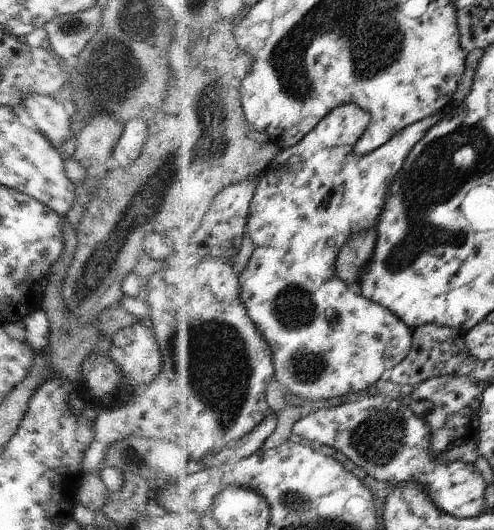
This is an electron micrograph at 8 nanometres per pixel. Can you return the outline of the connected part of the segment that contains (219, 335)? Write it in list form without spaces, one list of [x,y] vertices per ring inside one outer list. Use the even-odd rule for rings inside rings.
[[[210,257],[197,265],[193,265],[192,268],[166,267],[166,270],[159,270],[156,274],[144,278],[144,285],[145,289],[142,298],[148,306],[148,316],[151,320],[150,327],[155,332],[155,337],[161,350],[163,359],[162,370],[149,386],[142,388],[125,405],[120,404],[118,408],[108,408],[97,414],[95,420],[95,439],[90,445],[89,450],[85,452],[85,457],[82,461],[84,478],[87,478],[89,472],[93,471],[100,464],[100,461],[105,457],[105,450],[109,449],[109,446],[113,445],[114,441],[121,441],[124,437],[162,439],[180,445],[182,448],[188,445],[192,450],[192,454],[194,454],[194,465],[198,463],[204,464],[210,455],[217,454],[218,451],[226,448],[231,443],[252,434],[267,419],[266,412],[270,408],[270,402],[266,398],[266,388],[268,388],[266,382],[270,384],[270,380],[276,374],[273,350],[270,343],[265,339],[265,335],[258,328],[257,323],[250,316],[249,310],[241,297],[242,284],[240,284],[240,276],[234,272],[232,265],[223,262],[221,257]]]

